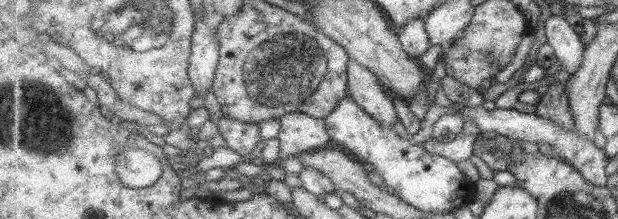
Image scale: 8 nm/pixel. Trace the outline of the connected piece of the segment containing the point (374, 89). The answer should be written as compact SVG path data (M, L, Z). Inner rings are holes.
M352 61L348 66L350 95L376 122L384 128L393 128L398 119L394 103L384 85L367 67Z

